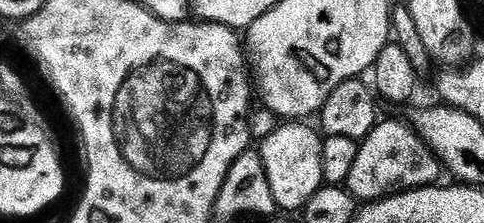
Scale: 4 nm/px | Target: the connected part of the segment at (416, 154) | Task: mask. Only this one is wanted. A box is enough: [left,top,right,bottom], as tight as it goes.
[344,122,444,204]

